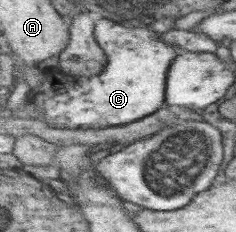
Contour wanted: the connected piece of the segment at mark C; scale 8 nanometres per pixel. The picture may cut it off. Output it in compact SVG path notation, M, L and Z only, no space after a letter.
M97 17L95 23L95 38L98 45L107 54L106 67L96 76L78 76L62 72L58 68L42 70L41 82L35 90L35 95L29 101L34 101L35 106L43 110L43 118L50 127L77 129L106 129L107 127L131 124L154 114L162 108L166 100L166 76L170 70L172 60L181 54L180 48L168 45L158 40L158 33L149 27L126 27L112 19Z

